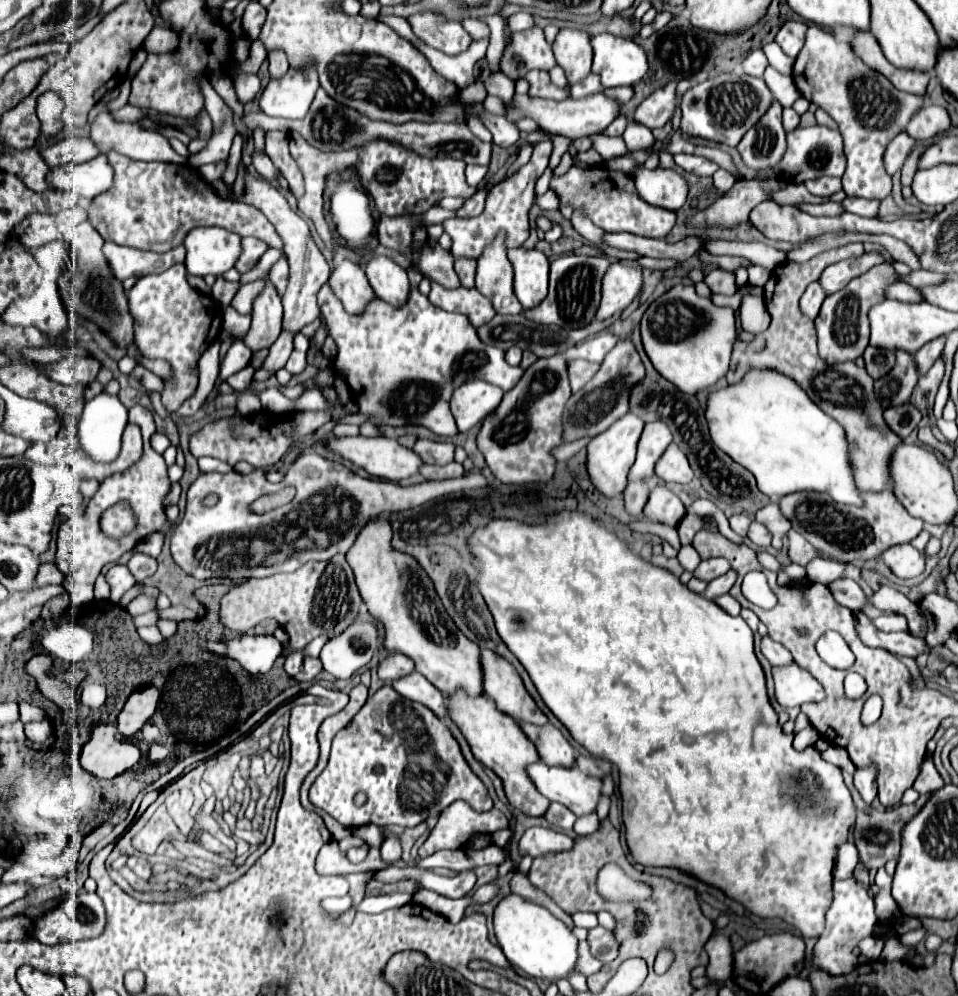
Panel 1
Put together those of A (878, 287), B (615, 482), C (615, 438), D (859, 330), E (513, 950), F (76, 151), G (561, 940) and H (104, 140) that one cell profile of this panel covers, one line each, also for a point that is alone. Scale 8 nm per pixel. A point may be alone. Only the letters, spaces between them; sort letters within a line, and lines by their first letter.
A D
B C
E G
F
H

